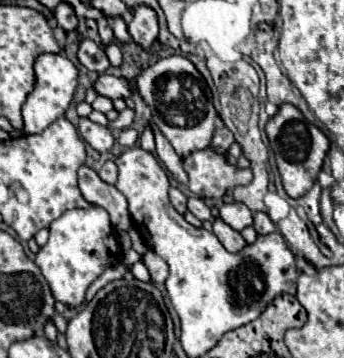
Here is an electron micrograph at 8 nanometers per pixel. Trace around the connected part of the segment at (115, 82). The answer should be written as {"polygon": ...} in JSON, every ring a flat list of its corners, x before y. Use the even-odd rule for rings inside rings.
{"polygon":[[101,75,95,83,95,89,99,95,105,95,109,99,127,99,133,95,129,81,125,77,115,77,115,75]]}

